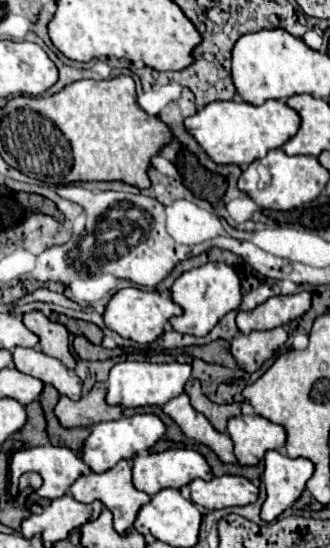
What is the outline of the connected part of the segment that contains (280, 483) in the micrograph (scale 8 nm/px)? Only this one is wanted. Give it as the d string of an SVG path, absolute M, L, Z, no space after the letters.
M268 450L264 462L266 500L262 504L260 518L272 522L300 498L314 472L314 464L308 458L288 458L278 450Z

